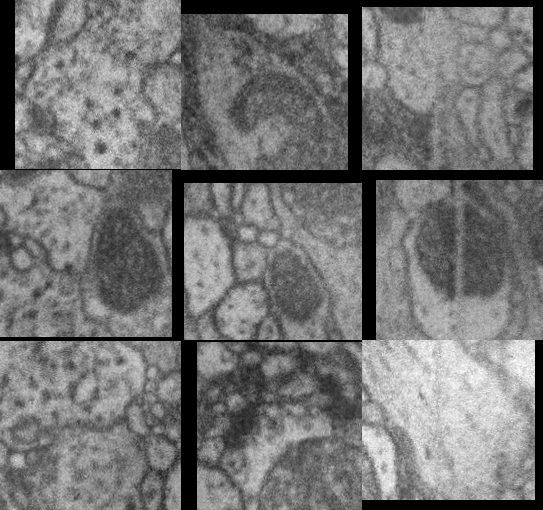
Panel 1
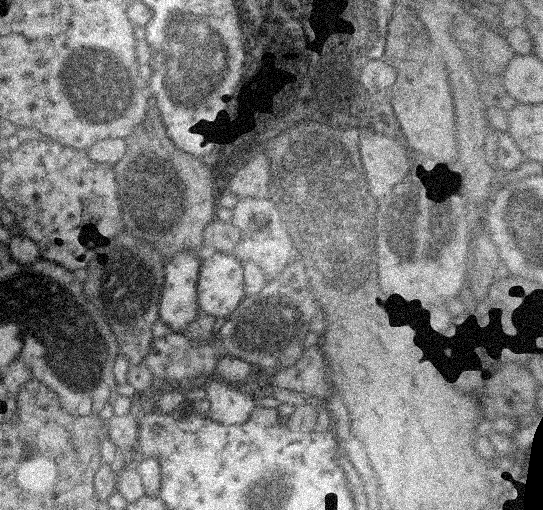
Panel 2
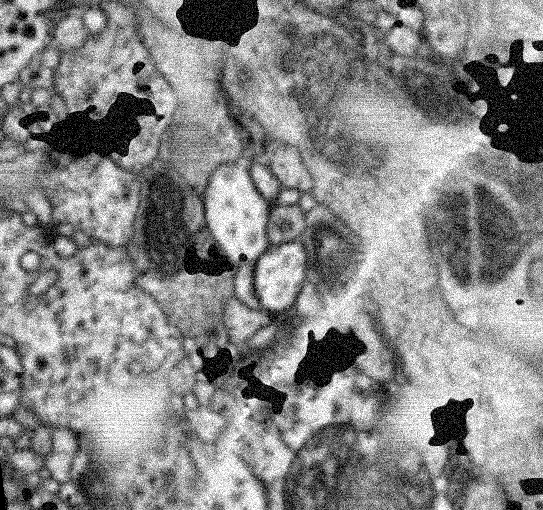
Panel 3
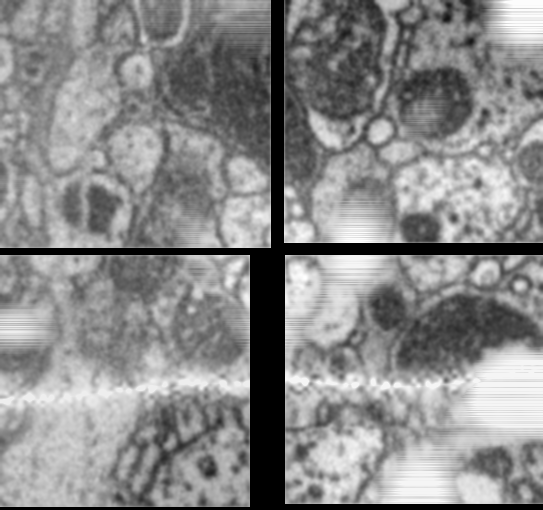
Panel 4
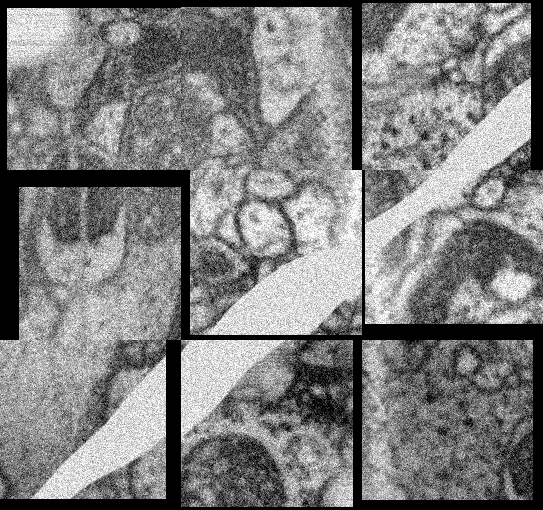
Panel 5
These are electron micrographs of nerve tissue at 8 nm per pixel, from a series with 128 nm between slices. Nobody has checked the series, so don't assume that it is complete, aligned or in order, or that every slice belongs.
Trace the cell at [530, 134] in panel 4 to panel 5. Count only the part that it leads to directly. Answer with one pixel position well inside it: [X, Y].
[521, 63]

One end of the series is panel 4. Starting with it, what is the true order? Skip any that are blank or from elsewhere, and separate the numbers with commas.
4, 2, 5, 1, 3

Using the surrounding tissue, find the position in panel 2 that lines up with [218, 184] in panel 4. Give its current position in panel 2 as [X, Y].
[291, 186]

